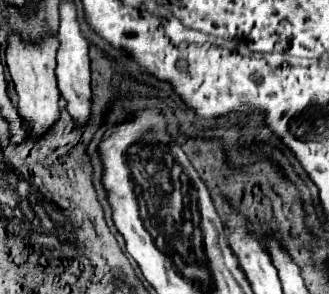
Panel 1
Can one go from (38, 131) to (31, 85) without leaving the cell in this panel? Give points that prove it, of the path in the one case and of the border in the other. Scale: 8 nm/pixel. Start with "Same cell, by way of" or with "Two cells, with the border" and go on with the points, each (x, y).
Same cell, by way of (39, 108)

